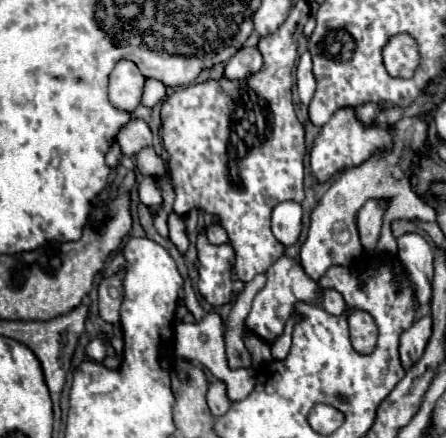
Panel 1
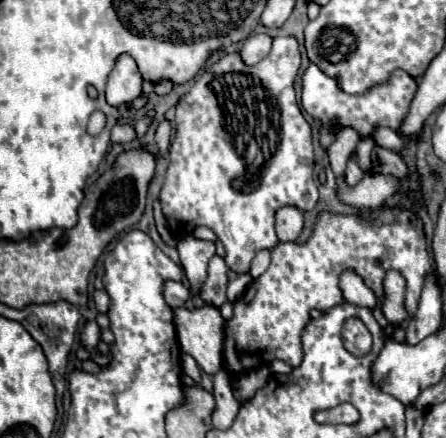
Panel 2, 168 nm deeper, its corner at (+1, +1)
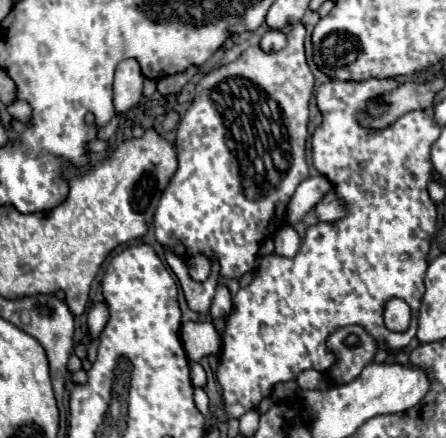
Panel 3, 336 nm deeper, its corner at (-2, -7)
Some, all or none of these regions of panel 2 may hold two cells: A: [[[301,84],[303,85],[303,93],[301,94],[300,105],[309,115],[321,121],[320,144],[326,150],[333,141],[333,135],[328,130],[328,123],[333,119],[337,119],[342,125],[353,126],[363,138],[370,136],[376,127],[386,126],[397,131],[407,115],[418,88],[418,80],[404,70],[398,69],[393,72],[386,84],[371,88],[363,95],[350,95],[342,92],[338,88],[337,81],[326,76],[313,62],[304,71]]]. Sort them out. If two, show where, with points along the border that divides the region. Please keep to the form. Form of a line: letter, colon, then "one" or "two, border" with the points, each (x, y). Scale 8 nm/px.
A: one

